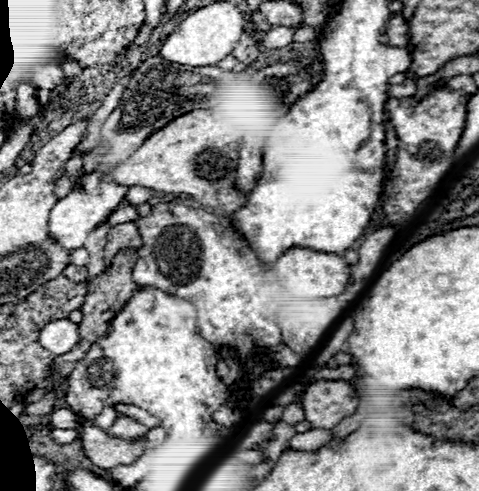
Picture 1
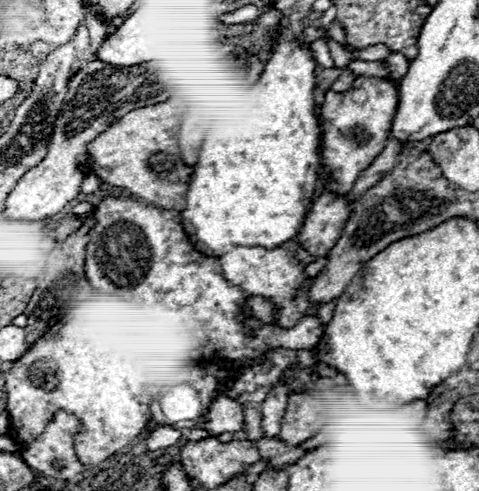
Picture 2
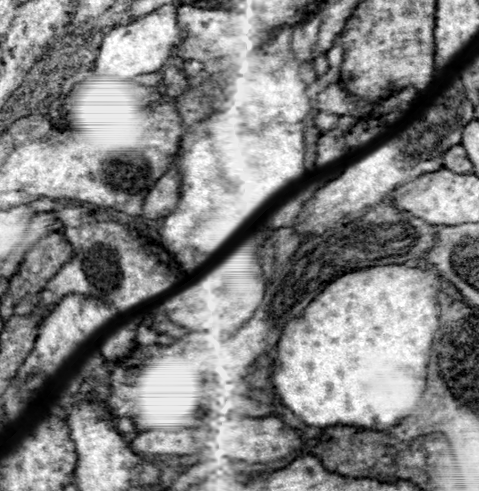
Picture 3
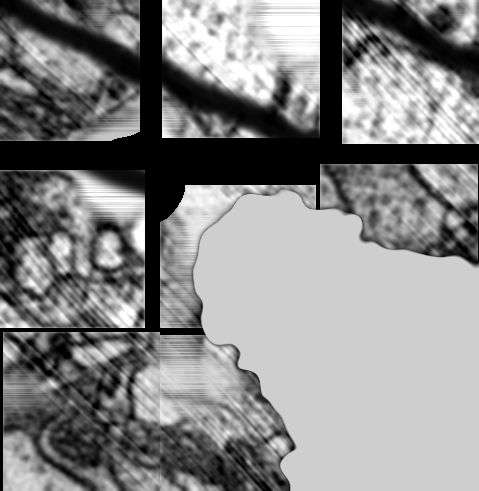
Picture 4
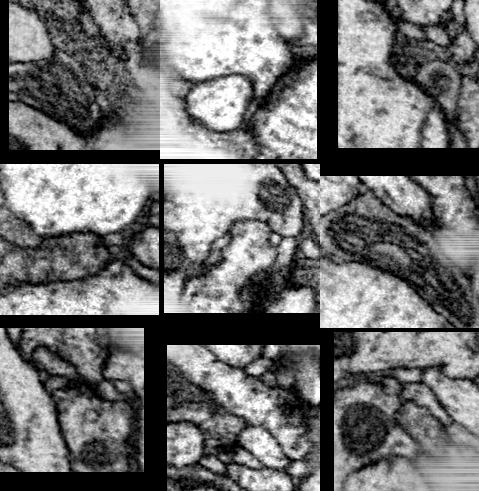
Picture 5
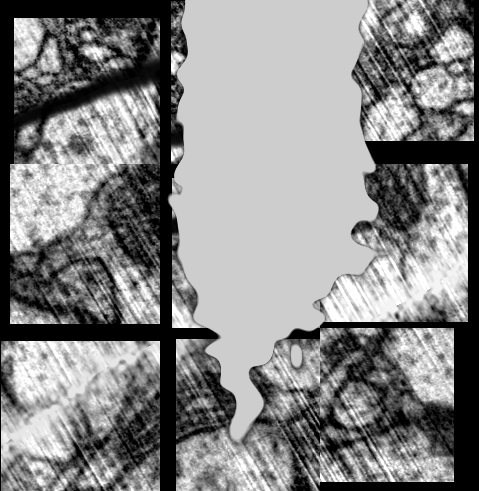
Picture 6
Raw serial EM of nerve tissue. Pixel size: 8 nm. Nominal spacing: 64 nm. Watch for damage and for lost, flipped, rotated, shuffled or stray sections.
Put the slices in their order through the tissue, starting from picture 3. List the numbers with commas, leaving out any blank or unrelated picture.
3, 5, 1, 6, 2, 4

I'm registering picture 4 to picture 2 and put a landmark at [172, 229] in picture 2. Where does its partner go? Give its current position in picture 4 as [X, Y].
[296, 90]

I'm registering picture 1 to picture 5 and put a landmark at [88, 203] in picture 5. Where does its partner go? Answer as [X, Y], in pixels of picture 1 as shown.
[410, 358]

